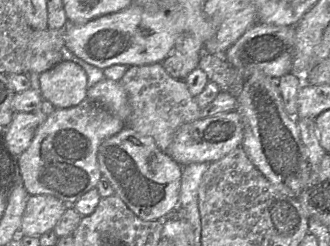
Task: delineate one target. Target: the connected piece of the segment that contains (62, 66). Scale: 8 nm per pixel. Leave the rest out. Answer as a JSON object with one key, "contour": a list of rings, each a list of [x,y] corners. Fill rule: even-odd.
{"contour":[[[62,61],[40,74],[40,92],[55,109],[75,107],[87,99],[87,75],[82,67]]]}

